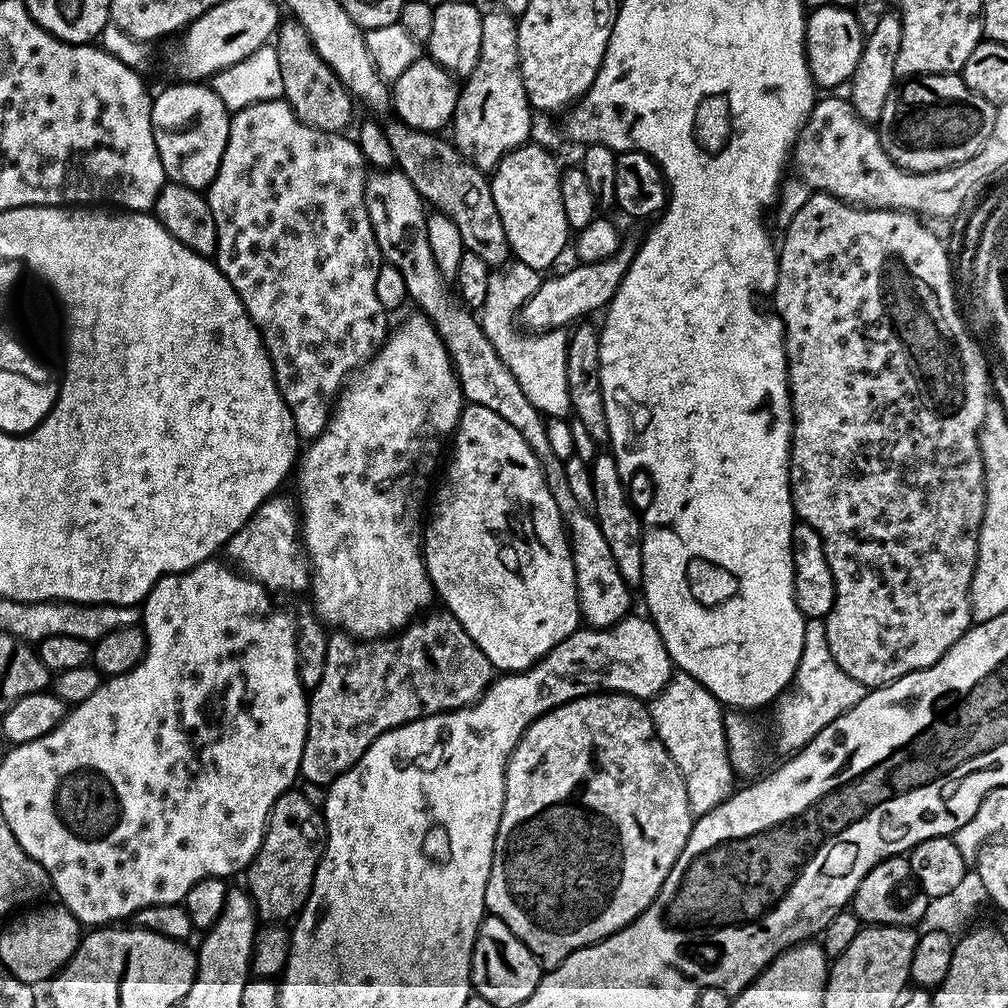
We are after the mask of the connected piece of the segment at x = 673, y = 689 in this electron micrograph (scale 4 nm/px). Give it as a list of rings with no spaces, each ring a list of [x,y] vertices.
[[[673,671],[666,686],[650,701],[656,737],[674,758],[674,766],[686,782],[686,798],[693,817],[704,816],[734,791],[734,773],[724,734],[725,709],[720,701],[690,674]]]

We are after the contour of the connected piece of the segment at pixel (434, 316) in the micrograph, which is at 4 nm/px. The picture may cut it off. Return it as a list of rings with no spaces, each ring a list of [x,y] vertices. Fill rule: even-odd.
[[[390,168],[369,173],[366,208],[381,257],[401,271],[409,299],[416,302],[419,307],[417,309],[438,330],[456,368],[465,399],[469,403],[485,406],[499,417],[506,418],[506,422],[514,426],[534,450],[535,457],[543,467],[547,489],[554,498],[559,516],[569,534],[581,619],[591,628],[611,628],[629,615],[630,586],[622,578],[595,517],[582,510],[578,498],[571,493],[564,461],[558,458],[550,447],[548,427],[543,415],[529,402],[515,381],[514,374],[498,357],[497,351],[482,330],[479,319],[471,311],[463,307],[458,308],[459,303],[446,278],[438,270],[433,251],[430,250],[428,212],[424,201],[404,172]]]

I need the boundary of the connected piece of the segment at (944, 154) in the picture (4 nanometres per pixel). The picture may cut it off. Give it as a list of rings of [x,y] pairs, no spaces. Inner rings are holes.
[[[945,74],[943,76],[917,76],[915,78],[908,78],[893,87],[892,92],[886,98],[886,106],[882,106],[882,118],[878,121],[880,141],[884,144],[886,154],[890,154],[890,158],[894,158],[894,162],[898,166],[908,169],[909,172],[942,170],[946,166],[954,166],[958,162],[966,162],[970,158],[974,158],[974,154],[978,154],[978,150],[982,150],[982,146],[986,146],[986,138],[990,138],[990,134],[994,130],[996,109],[997,105],[986,102],[986,98],[974,94],[974,90],[970,90],[970,86],[966,86],[963,75]]]

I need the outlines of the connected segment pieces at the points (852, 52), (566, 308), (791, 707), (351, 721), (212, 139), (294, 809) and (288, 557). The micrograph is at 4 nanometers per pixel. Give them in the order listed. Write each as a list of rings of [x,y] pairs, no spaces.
[[[830,2],[821,8],[811,9],[806,16],[808,25],[806,26],[806,52],[808,55],[808,65],[812,74],[812,81],[821,89],[836,90],[839,84],[847,85],[851,81],[854,70],[858,66],[858,58],[862,58],[864,49],[865,32],[862,26],[858,26],[858,18],[855,11],[850,8],[837,8],[835,3]]]
[[[624,242],[609,260],[593,264],[577,263],[576,268],[562,273],[561,276],[552,276],[549,280],[547,277],[538,285],[534,295],[521,306],[519,323],[532,334],[555,332],[567,329],[569,326],[591,317],[588,316],[591,312],[598,311],[597,313],[599,313],[601,310],[607,309],[626,270],[632,264],[633,255],[633,245],[630,246],[628,242]]]
[[[812,618],[804,626],[804,649],[796,667],[794,678],[771,705],[772,724],[780,731],[780,748],[784,754],[795,754],[834,718],[844,716],[862,702],[866,688],[850,677],[834,660],[827,645],[826,624],[823,619]]]
[[[447,610],[439,611],[429,611],[413,620],[399,633],[398,638],[358,640],[341,630],[329,635],[322,682],[318,682],[318,686],[311,689],[308,696],[306,746],[302,750],[300,763],[300,776],[303,779],[308,779],[312,784],[327,786],[346,769],[353,768],[383,732],[421,720],[423,716],[465,708],[487,692],[488,685],[494,679],[490,658],[478,650],[474,638],[462,630],[458,618],[451,616]]]
[[[176,82],[173,85],[152,96],[152,129],[164,174],[169,181],[206,190],[214,182],[218,166],[222,166],[230,110],[222,98],[203,83]]]
[[[296,791],[283,792],[274,802],[262,846],[246,869],[248,897],[264,922],[288,922],[299,913],[312,892],[316,867],[324,854],[326,829],[321,809]]]
[[[277,494],[265,500],[226,545],[227,559],[248,579],[258,581],[272,594],[280,591],[300,592],[303,588],[305,591],[310,584],[310,568],[302,555],[298,512],[293,501],[291,504],[282,496]]]

